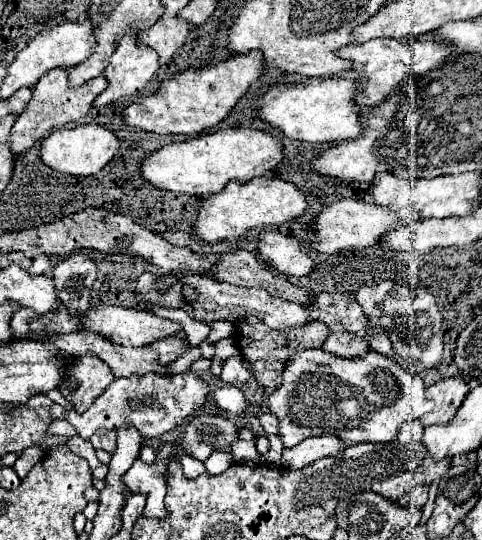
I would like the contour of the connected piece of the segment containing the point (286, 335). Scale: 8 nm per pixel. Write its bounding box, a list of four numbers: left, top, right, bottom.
[234,317,328,389]

